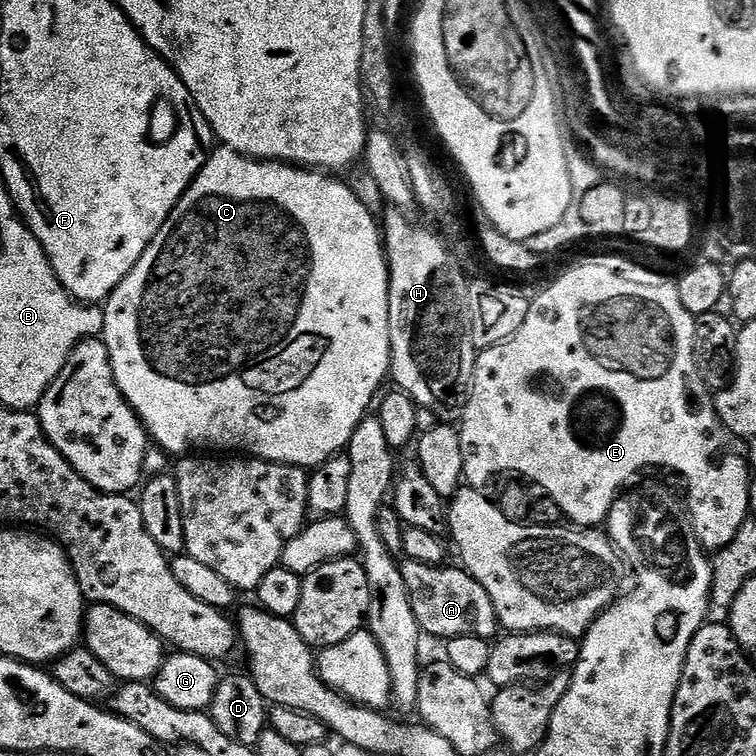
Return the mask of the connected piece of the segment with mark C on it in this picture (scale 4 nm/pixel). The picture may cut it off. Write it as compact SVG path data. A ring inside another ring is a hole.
M217 147L209 155L208 161L205 162L202 170L196 175L194 182L178 202L178 206L174 206L170 218L162 226L162 230L158 230L158 234L150 242L150 246L142 254L142 258L136 263L134 270L130 270L130 274L126 274L124 281L112 291L111 296L108 297L102 308L104 313L102 339L105 346L108 347L116 385L119 386L122 394L127 398L128 405L136 411L140 421L144 423L155 447L164 449L173 458L195 453L197 451L195 448L217 448L220 451L217 453L220 454L243 454L248 458L273 460L279 464L293 464L299 468L309 470L319 468L331 456L343 453L347 449L354 430L369 415L368 407L371 406L372 399L374 399L373 404L377 399L376 391L379 390L380 383L383 382L384 376L386 380L389 375L392 351L390 350L390 318L388 317L388 261L382 243L382 232L378 227L377 217L372 216L370 210L366 210L366 206L362 206L362 202L358 202L358 198L352 193L351 187L345 181L343 184L340 180L343 179L333 178L320 170L309 170L291 164L281 164L274 160L252 160L249 156L238 154L232 148Z

